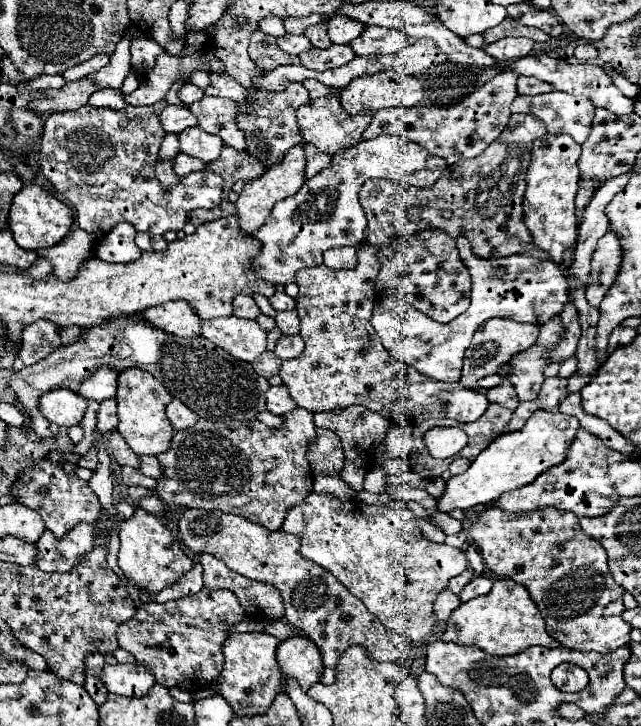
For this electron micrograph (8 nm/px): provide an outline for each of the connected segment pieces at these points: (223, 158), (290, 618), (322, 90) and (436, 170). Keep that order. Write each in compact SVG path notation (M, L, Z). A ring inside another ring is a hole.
M224 147L222 155L214 163L208 163L204 169L214 171L224 179L224 191L222 193L226 197L238 179L242 179L242 181L258 179L266 171L262 167L262 163L254 163L254 159L250 159L250 153L246 153L246 151L238 153L232 147Z
M186 509L178 519L178 533L180 541L192 553L210 553L242 577L274 585L284 601L286 623L300 629L301 634L316 643L324 667L336 667L340 655L352 643L362 645L374 661L398 661L410 649L410 639L382 627L382 623L370 615L366 605L350 595L324 567L302 559L298 553L298 537L284 531L264 531L264 527L232 513L202 509Z
M308 79L308 81L304 81L304 87L308 89L308 93L310 93L310 99L326 97L326 95L332 91L332 87L328 87L328 85L322 85L322 83L320 83L320 81L316 81L316 79Z
M378 135L360 141L350 149L338 151L322 173L306 179L296 195L280 201L266 223L252 233L252 237L262 245L260 255L252 259L252 269L266 283L286 285L294 283L298 269L322 265L322 253L332 247L370 245L366 235L366 217L358 201L358 189L364 181L390 179L402 185L403 189L431 188L446 167L448 163L442 157L434 157L418 143L400 135Z

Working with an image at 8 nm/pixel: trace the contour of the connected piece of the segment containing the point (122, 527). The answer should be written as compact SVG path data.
M140 507L136 509L132 519L118 523L118 537L120 537L120 555L118 555L120 569L134 587L144 589L146 593L160 593L162 589L174 585L194 565L184 555L180 543L174 539L170 529L166 529L154 515L146 513Z

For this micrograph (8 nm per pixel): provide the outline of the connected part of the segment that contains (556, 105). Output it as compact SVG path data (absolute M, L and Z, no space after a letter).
M552 91L552 93L542 93L542 95L518 95L514 99L514 103L510 105L510 109L512 109L512 113L532 113L546 123L550 135L568 133L578 143L584 143L586 137L590 135L594 111L596 111L596 107L592 105L592 101L586 95L570 95L570 93L562 93L562 91Z

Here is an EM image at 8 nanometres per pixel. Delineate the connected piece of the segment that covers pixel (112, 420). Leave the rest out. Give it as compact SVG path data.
M116 399L102 401L102 403L100 403L100 409L98 409L98 413L96 413L96 417L98 417L98 423L96 423L96 429L94 429L94 441L96 441L96 435L108 433L108 431L116 429L116 425L118 425Z

